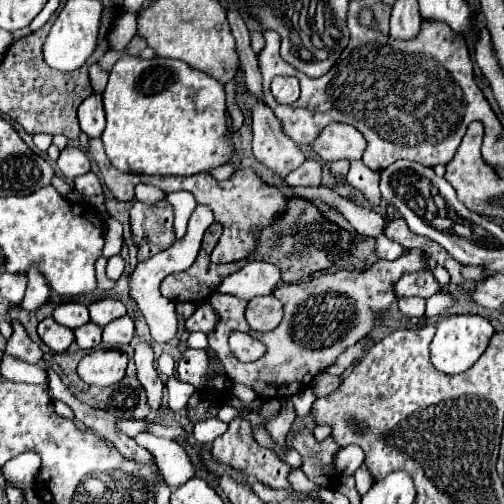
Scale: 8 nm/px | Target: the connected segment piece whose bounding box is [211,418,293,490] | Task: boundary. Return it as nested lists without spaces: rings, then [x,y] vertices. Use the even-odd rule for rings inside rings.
[[[243,418],[231,420],[227,432],[225,432],[223,436],[219,436],[219,438],[213,440],[211,456],[213,456],[217,462],[227,464],[227,466],[233,466],[233,468],[239,470],[241,474],[245,474],[245,476],[249,476],[249,478],[255,478],[257,482],[261,482],[261,484],[265,484],[265,486],[283,488],[283,490],[291,490],[291,488],[293,488],[291,482],[289,482],[291,466],[285,464],[283,460],[279,460],[269,448],[259,446],[259,444],[255,442],[249,420],[243,420]]]

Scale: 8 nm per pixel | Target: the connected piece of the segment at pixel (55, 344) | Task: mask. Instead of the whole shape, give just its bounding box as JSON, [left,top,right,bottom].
[39,318,73,352]

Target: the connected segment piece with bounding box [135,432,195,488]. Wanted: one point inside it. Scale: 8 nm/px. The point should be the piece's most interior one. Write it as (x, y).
(173, 462)

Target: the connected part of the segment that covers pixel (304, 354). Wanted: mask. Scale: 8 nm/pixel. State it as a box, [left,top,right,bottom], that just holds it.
[207,250,429,398]

